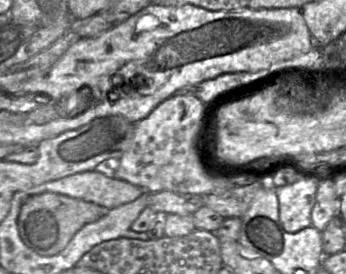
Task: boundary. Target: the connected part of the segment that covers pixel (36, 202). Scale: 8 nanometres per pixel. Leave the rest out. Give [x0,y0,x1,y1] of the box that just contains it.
[18,192,106,256]

